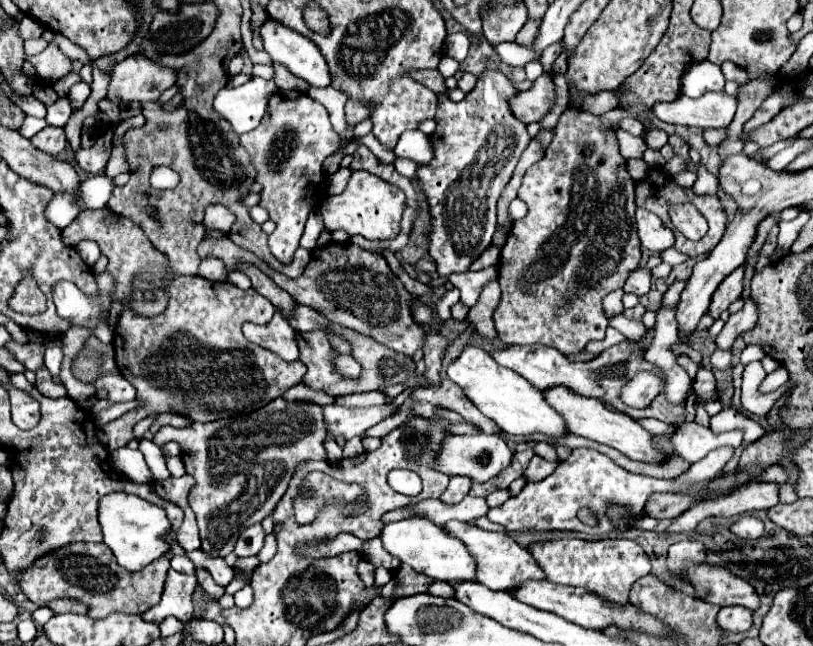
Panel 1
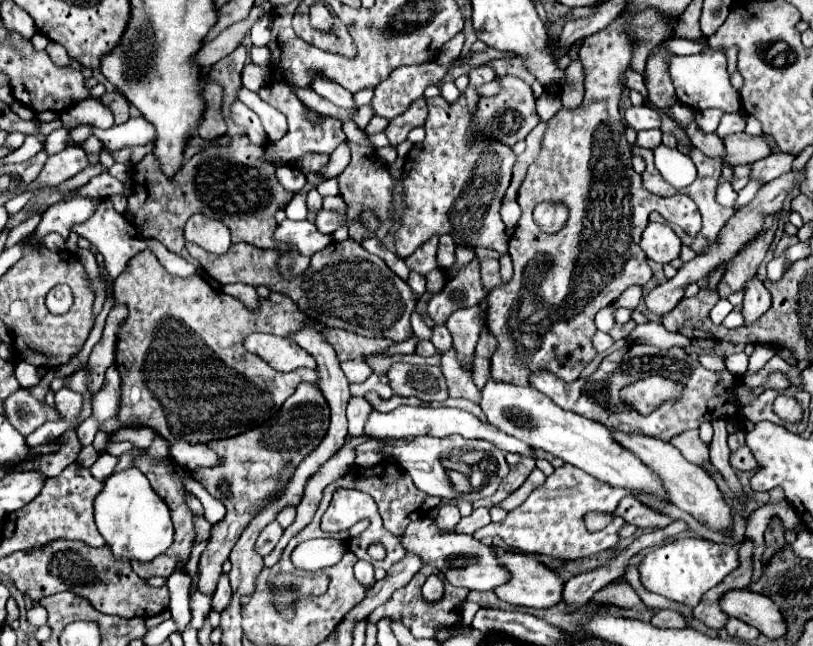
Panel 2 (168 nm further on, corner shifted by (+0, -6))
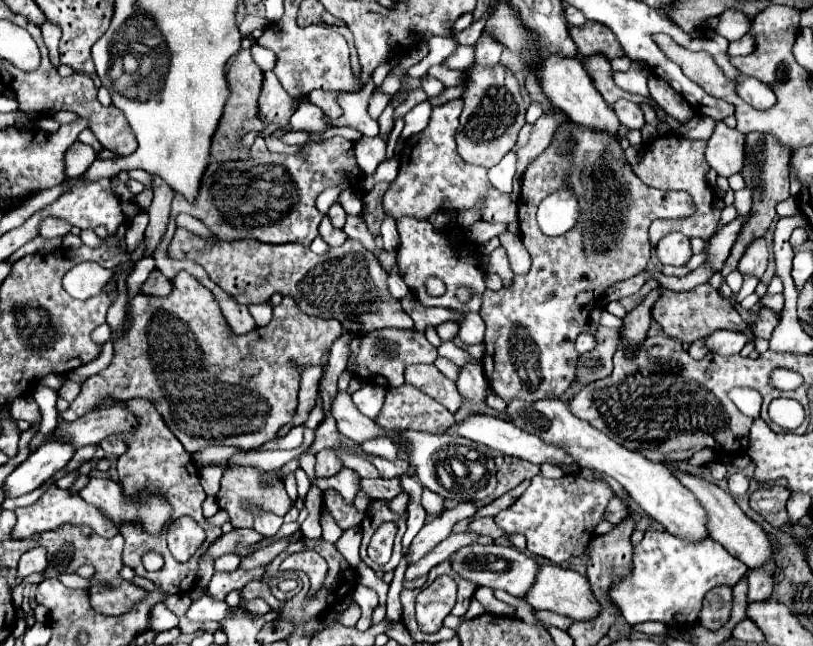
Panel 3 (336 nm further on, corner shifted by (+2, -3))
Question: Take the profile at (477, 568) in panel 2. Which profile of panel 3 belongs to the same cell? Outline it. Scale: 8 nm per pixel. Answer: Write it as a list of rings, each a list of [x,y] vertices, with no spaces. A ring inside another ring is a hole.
[[[473,543],[467,545],[463,549],[459,549],[457,553],[453,553],[449,557],[449,561],[453,563],[453,569],[457,569],[457,573],[473,583],[477,583],[479,587],[489,587],[489,589],[503,589],[513,597],[525,599],[527,591],[533,587],[535,577],[539,573],[539,565],[535,559],[531,559],[527,553],[515,549],[515,547],[503,547],[497,543],[491,543],[487,547]]]

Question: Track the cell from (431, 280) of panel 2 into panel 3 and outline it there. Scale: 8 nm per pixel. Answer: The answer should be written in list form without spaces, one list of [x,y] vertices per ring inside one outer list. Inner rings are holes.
[[[401,217],[397,221],[399,231],[399,247],[397,247],[397,267],[405,285],[415,293],[415,297],[425,307],[451,307],[455,311],[463,311],[465,303],[455,297],[457,287],[471,287],[475,291],[473,299],[467,303],[467,311],[479,313],[481,309],[481,293],[485,291],[485,271],[479,265],[479,255],[475,245],[465,237],[465,231],[459,227],[437,229],[429,221],[419,221],[415,217]],[[427,277],[439,277],[447,285],[447,293],[443,297],[431,297],[425,291]]]

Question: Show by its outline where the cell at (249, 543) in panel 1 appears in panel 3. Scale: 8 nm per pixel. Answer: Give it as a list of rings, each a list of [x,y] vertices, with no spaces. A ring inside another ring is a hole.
[[[263,511],[263,513],[257,513],[257,515],[255,515],[255,525],[253,525],[253,529],[255,529],[257,533],[261,533],[263,537],[273,539],[273,537],[277,535],[277,531],[279,531],[281,525],[283,525],[283,517],[279,517],[279,515],[275,515],[275,513],[269,513],[269,511]]]

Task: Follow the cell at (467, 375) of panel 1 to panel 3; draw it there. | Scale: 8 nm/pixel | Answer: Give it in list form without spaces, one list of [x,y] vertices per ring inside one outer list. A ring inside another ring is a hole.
[[[513,399],[513,403],[507,405],[505,409],[505,419],[511,421],[513,425],[521,427],[521,429],[529,429],[529,433],[541,433],[541,437],[545,437],[545,441],[553,441],[553,445],[561,445],[563,449],[569,449],[569,453],[573,453],[573,457],[577,457],[577,463],[581,467],[587,467],[587,469],[595,469],[595,473],[605,473],[605,475],[611,475],[615,477],[623,487],[625,491],[631,495],[633,501],[637,501],[637,505],[649,515],[653,517],[657,523],[661,523],[669,533],[673,533],[675,537],[681,537],[685,541],[693,541],[693,543],[699,543],[703,541],[705,537],[709,537],[709,531],[707,531],[707,513],[705,509],[701,507],[701,503],[695,499],[695,495],[685,487],[681,485],[681,481],[677,481],[677,477],[661,463],[653,463],[649,459],[645,459],[643,455],[639,453],[633,453],[633,451],[627,451],[625,447],[617,445],[615,441],[611,441],[609,437],[605,437],[605,433],[593,429],[589,423],[581,421],[579,417],[575,417],[569,409],[567,409],[567,403],[561,401],[561,399],[541,399],[537,403],[521,403],[521,399]]]

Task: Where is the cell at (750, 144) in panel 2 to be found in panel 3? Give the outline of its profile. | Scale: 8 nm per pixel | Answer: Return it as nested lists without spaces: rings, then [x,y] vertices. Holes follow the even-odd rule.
[[[717,121],[713,135],[707,141],[705,159],[721,177],[739,173],[745,159],[745,135],[727,127],[723,121]]]

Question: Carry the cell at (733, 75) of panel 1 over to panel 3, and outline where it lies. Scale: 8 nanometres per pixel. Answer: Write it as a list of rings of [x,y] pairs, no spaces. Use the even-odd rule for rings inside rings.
[[[725,11],[719,17],[717,33],[721,33],[727,41],[737,41],[749,31],[749,27],[751,27],[751,21],[749,17],[741,15],[741,11]]]

